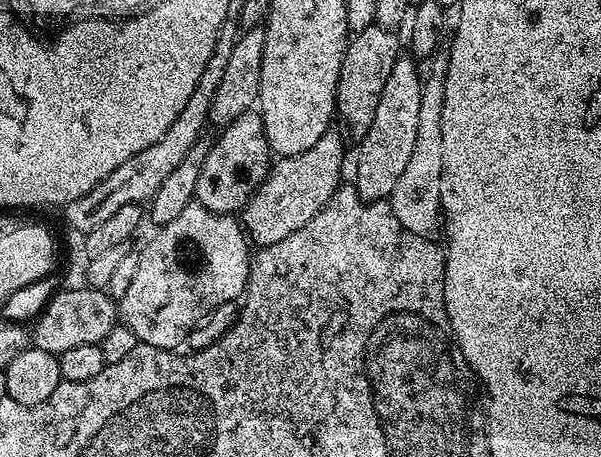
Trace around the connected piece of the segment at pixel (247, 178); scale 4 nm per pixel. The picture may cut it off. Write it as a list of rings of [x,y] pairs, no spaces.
[[[259,112],[242,113],[215,138],[195,187],[195,202],[213,213],[239,212],[269,173],[272,154]]]

